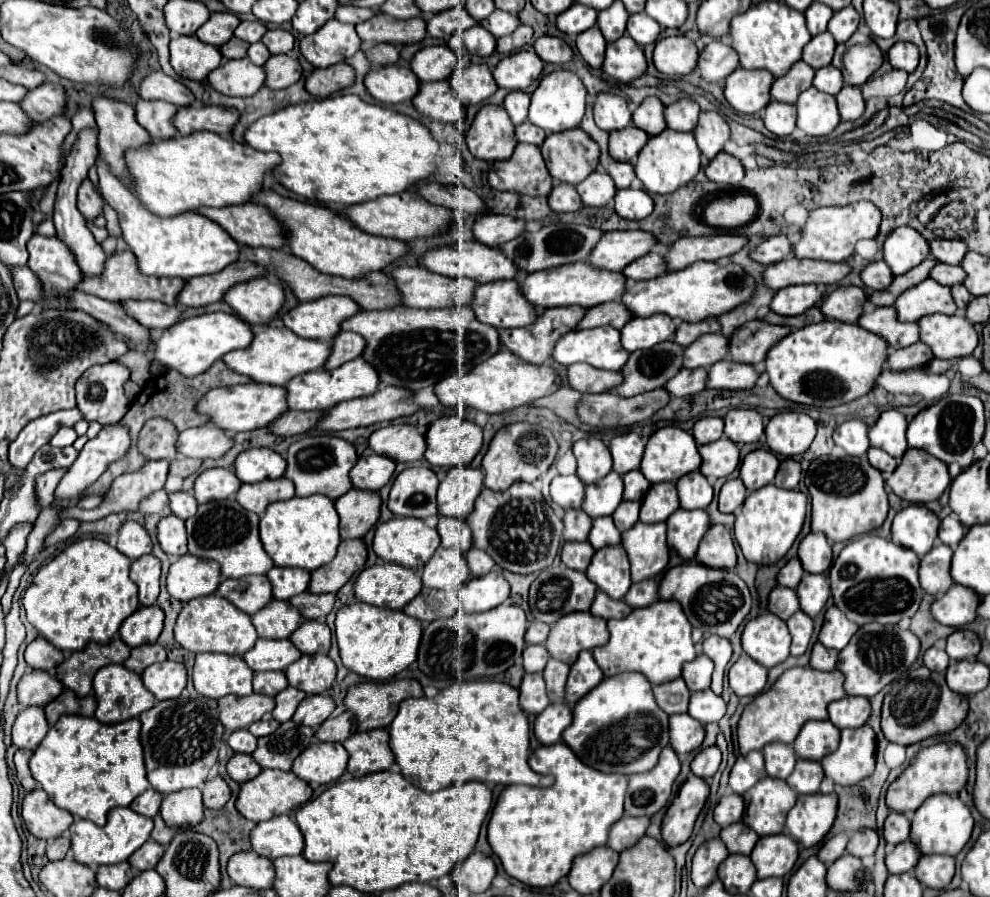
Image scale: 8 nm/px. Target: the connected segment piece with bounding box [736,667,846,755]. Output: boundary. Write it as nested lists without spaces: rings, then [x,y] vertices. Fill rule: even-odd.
[[[792,667],[784,671],[778,681],[764,693],[756,695],[746,707],[738,721],[738,745],[740,753],[748,755],[754,749],[762,749],[768,743],[794,743],[802,725],[810,719],[828,719],[828,703],[842,699],[844,693],[844,675],[834,671],[816,671],[812,667]]]

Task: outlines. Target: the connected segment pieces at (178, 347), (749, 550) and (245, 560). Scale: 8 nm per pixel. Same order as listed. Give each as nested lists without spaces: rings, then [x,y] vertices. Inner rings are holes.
[[[204,313],[178,321],[176,325],[160,331],[154,339],[156,349],[152,353],[154,361],[160,361],[164,367],[182,373],[184,377],[196,377],[204,373],[216,359],[234,349],[244,349],[252,341],[252,329],[242,319],[228,313]]]
[[[766,485],[758,491],[752,491],[746,497],[742,511],[740,515],[736,515],[736,523],[734,523],[734,537],[744,557],[756,565],[778,563],[796,541],[804,525],[806,513],[808,513],[808,497],[798,489],[788,491],[774,485]]]
[[[236,499],[210,501],[198,505],[198,513],[186,521],[188,529],[188,553],[214,559],[222,567],[224,577],[244,577],[266,573],[274,563],[264,551],[258,537],[258,515],[246,511]]]

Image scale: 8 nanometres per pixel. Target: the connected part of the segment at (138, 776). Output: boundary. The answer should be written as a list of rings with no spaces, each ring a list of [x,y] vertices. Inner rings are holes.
[[[62,715],[30,759],[32,777],[58,807],[102,827],[110,809],[128,807],[150,787],[140,745],[140,727],[138,719],[102,725],[92,717]]]

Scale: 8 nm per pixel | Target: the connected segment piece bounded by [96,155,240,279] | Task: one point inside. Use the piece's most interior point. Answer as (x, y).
(189, 245)

